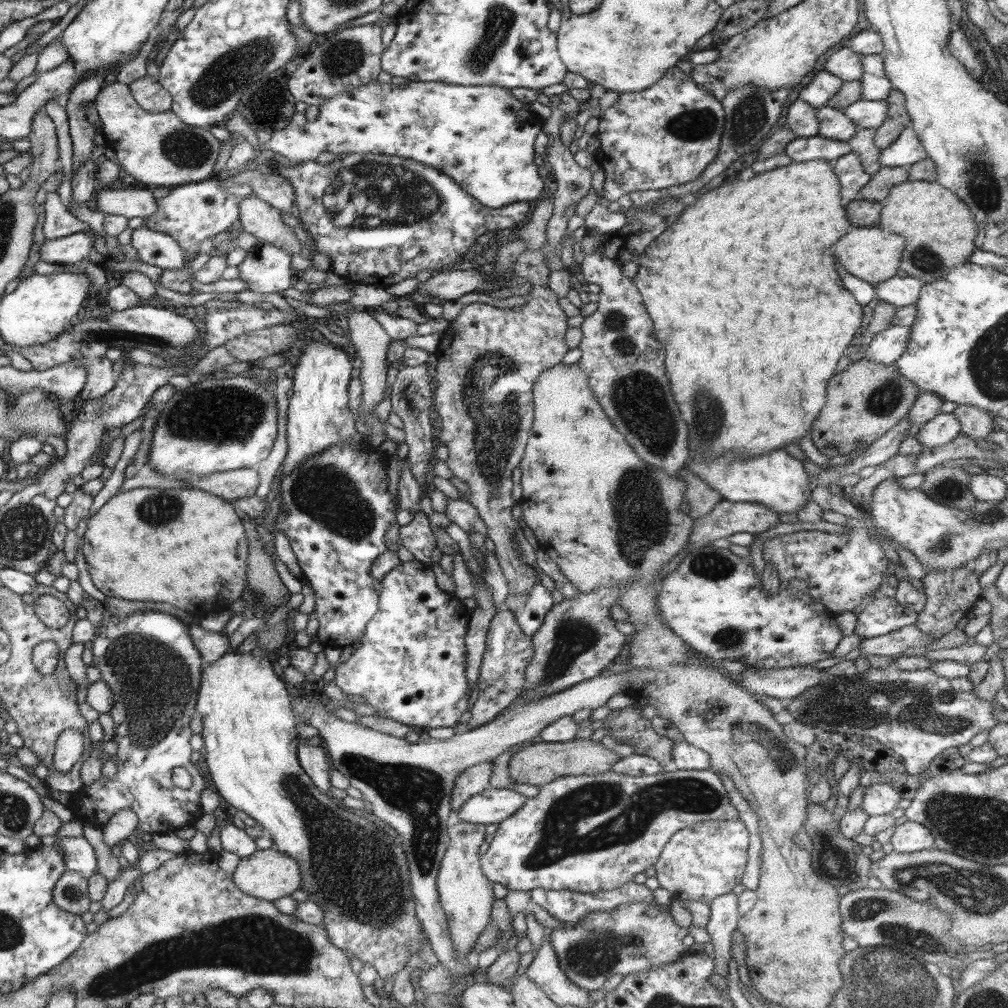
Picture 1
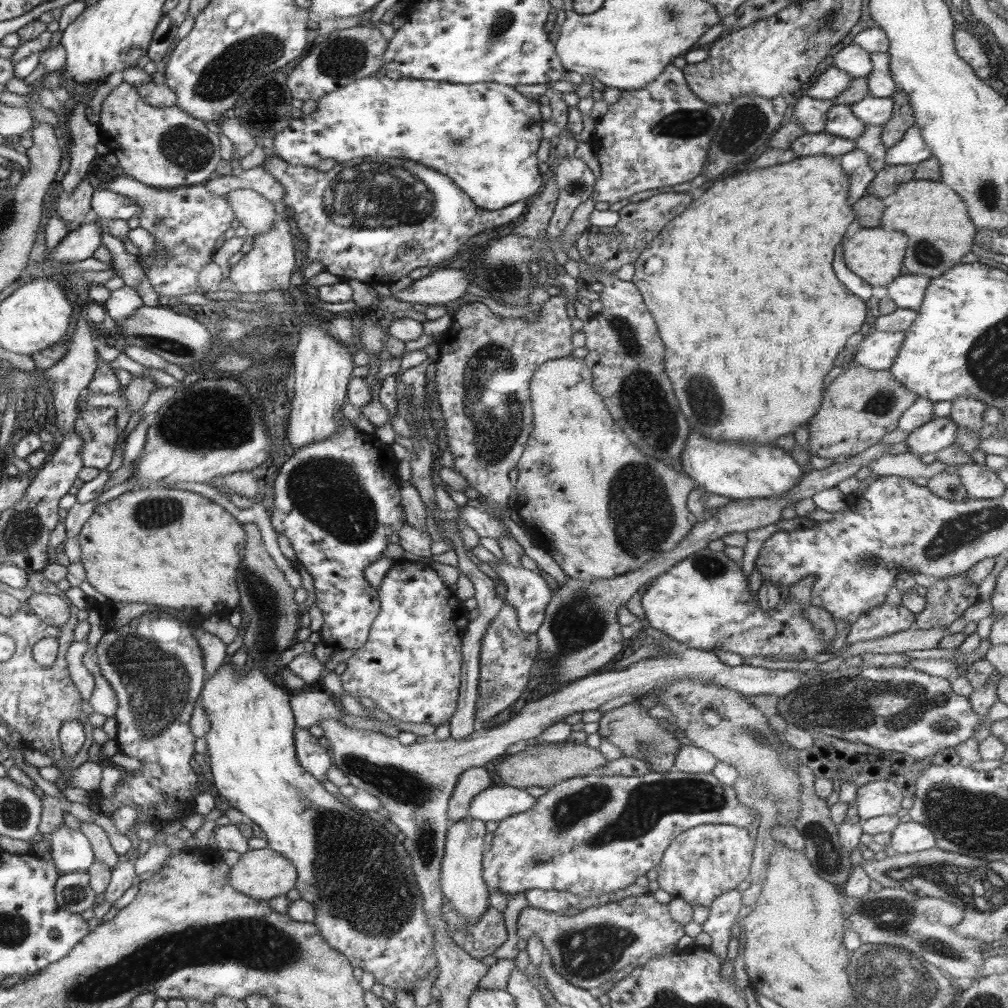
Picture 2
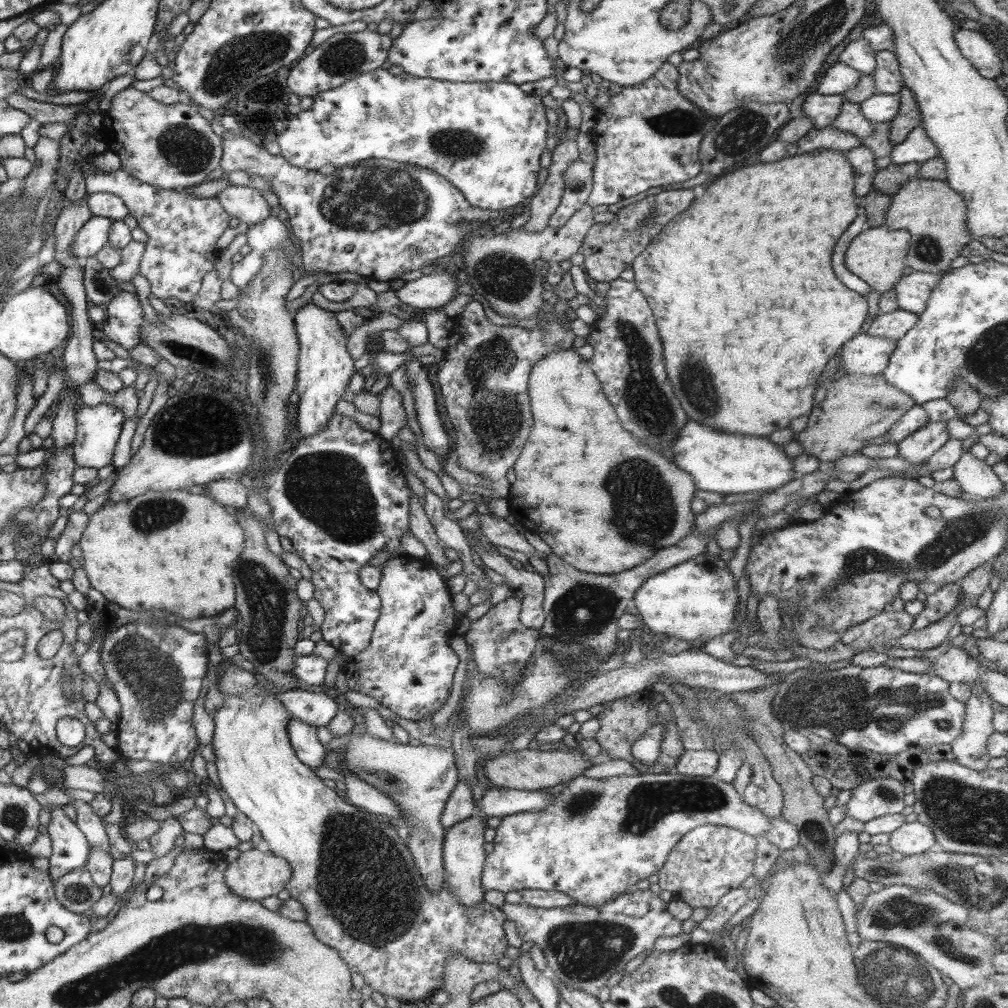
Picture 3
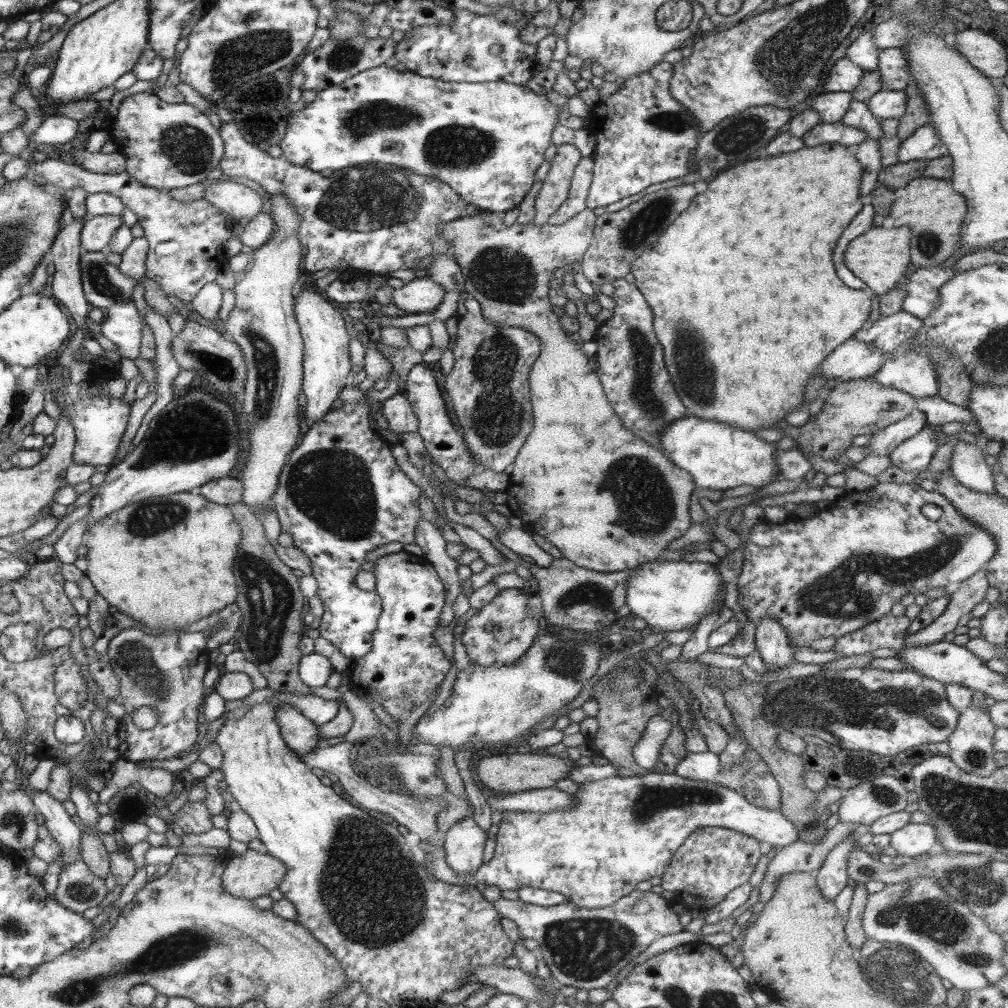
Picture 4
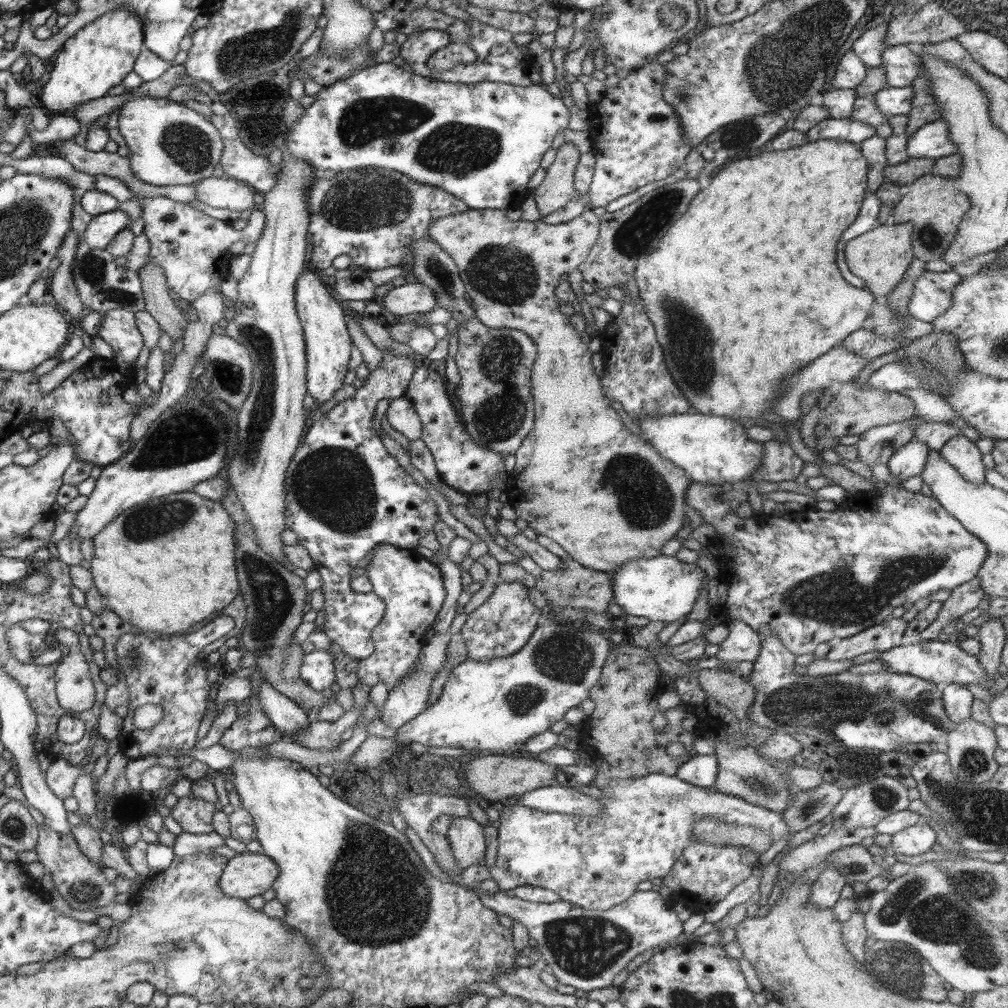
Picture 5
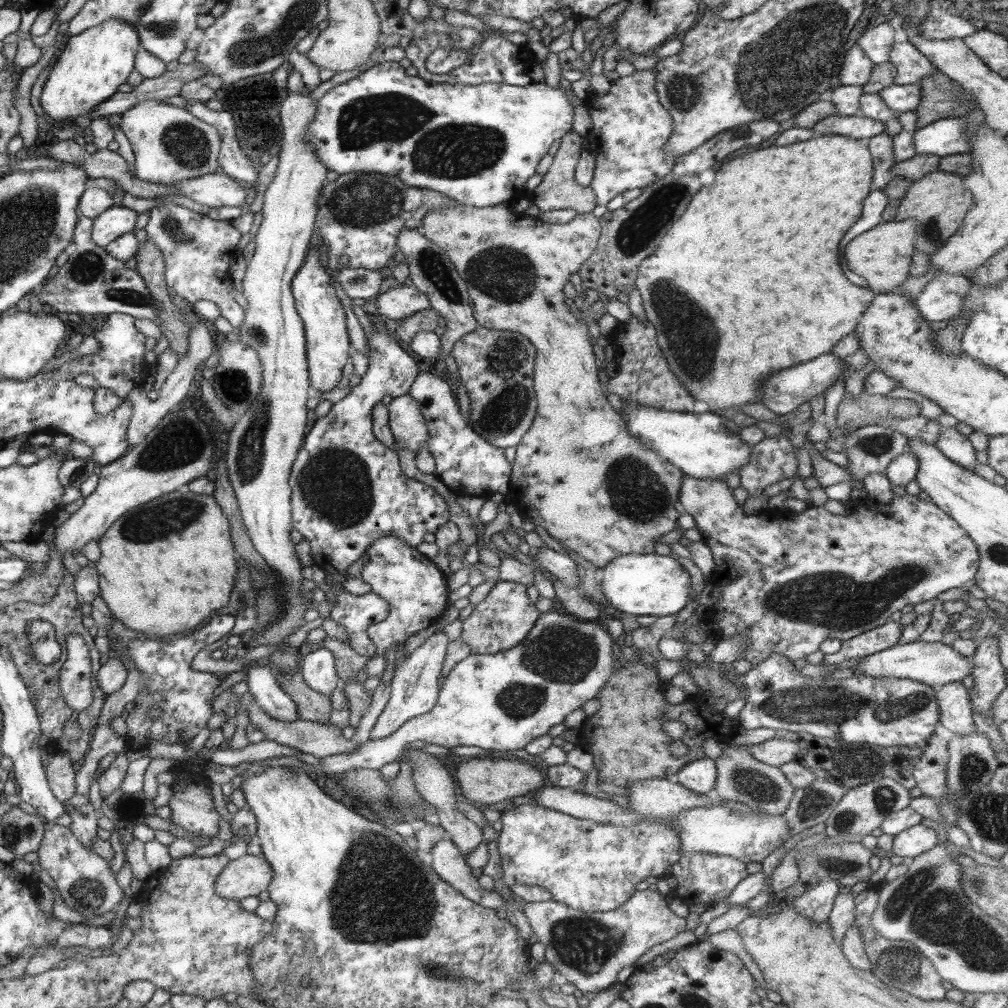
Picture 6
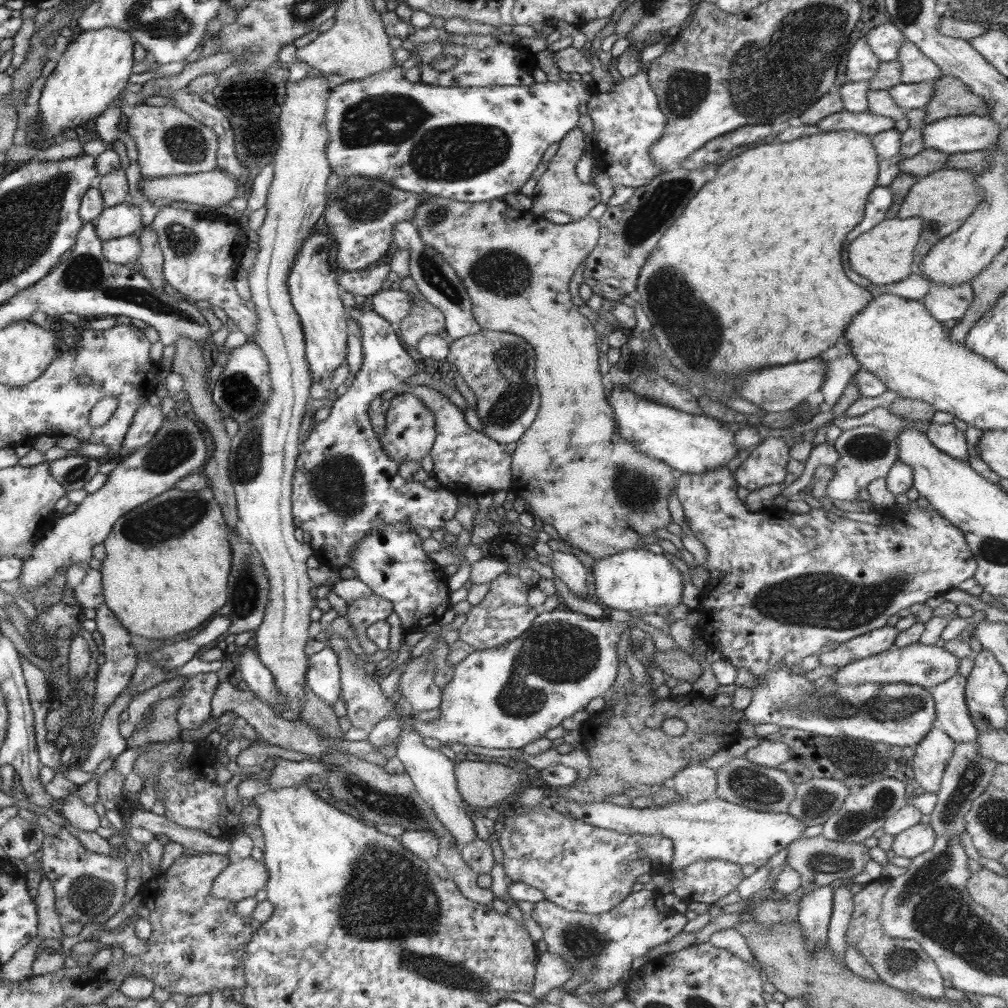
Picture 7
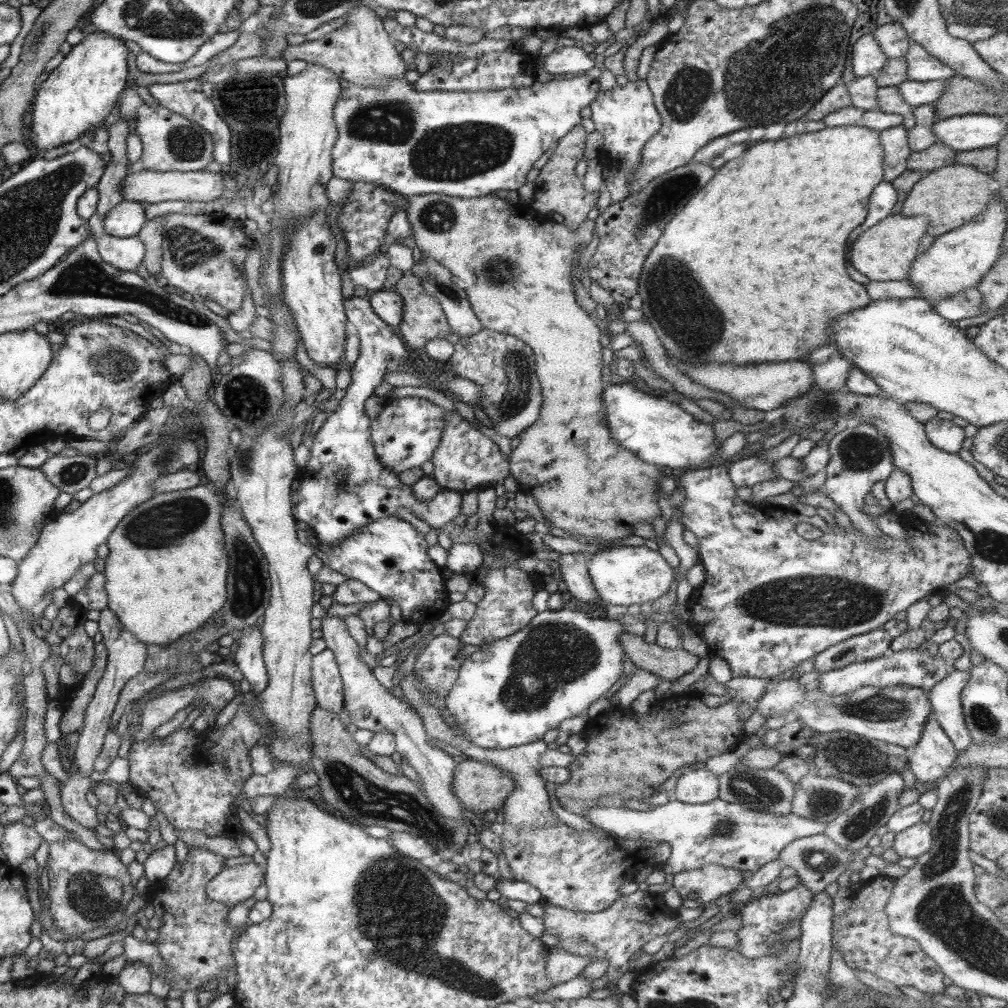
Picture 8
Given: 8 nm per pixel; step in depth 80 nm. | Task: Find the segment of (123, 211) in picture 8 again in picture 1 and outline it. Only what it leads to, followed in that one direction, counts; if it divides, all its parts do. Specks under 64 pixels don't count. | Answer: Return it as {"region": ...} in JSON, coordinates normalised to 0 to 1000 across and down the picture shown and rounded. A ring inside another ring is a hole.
{"region":[[[85,229],[68,232],[56,238],[48,238],[40,245],[40,258],[52,262],[77,262],[87,256],[87,250],[92,245],[95,231]]]}

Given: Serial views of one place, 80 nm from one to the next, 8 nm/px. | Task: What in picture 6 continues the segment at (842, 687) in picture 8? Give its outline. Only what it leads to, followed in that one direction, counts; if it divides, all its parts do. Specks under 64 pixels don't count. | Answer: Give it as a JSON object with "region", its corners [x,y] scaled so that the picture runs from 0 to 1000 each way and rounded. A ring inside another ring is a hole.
{"region":[[[911,635],[902,638],[891,638],[875,647],[856,652],[848,663],[850,663],[851,672],[902,673],[932,683],[943,677],[953,677],[956,671],[963,668],[963,656],[962,653],[954,651],[935,636],[922,638]]]}

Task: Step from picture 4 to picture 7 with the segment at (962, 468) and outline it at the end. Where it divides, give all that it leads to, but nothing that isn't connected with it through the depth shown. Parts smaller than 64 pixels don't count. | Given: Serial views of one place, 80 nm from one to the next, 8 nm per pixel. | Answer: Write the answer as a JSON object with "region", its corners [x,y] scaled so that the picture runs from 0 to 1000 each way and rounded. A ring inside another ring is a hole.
{"region":[[[924,418],[921,423],[920,434],[935,448],[952,456],[960,457],[959,452],[961,450],[956,428],[946,424],[944,420],[931,421]]]}

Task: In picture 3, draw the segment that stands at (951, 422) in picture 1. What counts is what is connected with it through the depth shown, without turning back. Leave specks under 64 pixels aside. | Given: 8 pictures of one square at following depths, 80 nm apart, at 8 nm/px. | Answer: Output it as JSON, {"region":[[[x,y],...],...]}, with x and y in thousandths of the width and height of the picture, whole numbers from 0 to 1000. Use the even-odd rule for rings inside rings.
{"region":[[[921,419],[913,427],[896,435],[890,440],[890,452],[894,452],[902,460],[914,460],[931,448],[942,433],[937,419]]]}

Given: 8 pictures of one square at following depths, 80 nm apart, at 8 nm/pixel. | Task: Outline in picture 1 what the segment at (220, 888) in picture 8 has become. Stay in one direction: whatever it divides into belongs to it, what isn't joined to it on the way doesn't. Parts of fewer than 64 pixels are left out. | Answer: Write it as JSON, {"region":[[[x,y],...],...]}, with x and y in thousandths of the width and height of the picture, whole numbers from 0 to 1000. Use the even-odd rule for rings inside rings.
{"region":[[[273,841],[255,843],[252,847],[239,851],[229,868],[240,885],[265,894],[289,889],[293,883],[300,881],[300,862],[297,860],[297,854]]]}

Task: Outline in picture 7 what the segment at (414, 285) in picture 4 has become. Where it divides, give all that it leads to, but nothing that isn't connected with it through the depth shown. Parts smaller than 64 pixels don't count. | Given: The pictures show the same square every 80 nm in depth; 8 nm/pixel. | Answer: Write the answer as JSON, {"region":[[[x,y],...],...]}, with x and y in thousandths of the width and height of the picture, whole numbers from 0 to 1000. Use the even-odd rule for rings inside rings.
{"region":[[[383,288],[367,296],[369,308],[382,315],[387,321],[396,321],[406,311],[410,296],[397,288]]]}

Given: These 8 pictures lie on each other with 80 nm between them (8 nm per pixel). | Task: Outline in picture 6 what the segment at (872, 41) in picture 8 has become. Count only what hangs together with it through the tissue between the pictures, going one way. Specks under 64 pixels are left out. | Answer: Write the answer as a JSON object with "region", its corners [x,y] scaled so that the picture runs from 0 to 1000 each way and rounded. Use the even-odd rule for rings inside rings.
{"region":[[[851,44],[840,49],[834,64],[832,75],[834,83],[849,85],[861,82],[865,74],[865,67],[868,65]]]}

